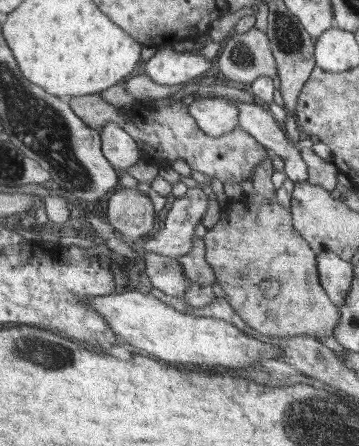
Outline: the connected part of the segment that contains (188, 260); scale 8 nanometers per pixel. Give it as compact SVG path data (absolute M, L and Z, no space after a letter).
M195 236L193 249L177 259L180 261L189 280L205 281L207 279L207 283L220 283L216 277L216 272L207 261L204 238Z

